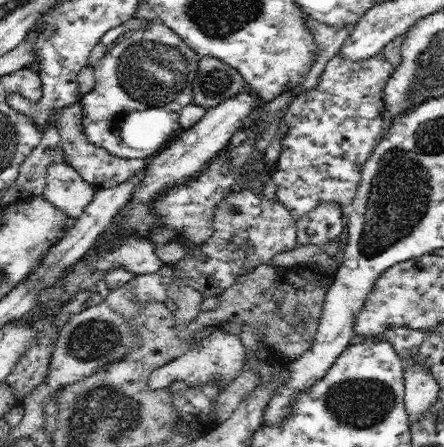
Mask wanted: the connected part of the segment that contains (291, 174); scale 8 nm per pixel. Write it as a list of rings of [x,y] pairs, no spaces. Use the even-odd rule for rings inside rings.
[[[338,53],[327,62],[325,71],[315,89],[299,94],[283,114],[287,134],[281,144],[279,167],[272,172],[277,185],[278,205],[285,207],[296,222],[321,203],[337,203],[345,211],[355,198],[363,164],[369,160],[375,145],[385,136],[387,124],[383,122],[383,87],[395,68],[381,54],[352,62]]]

